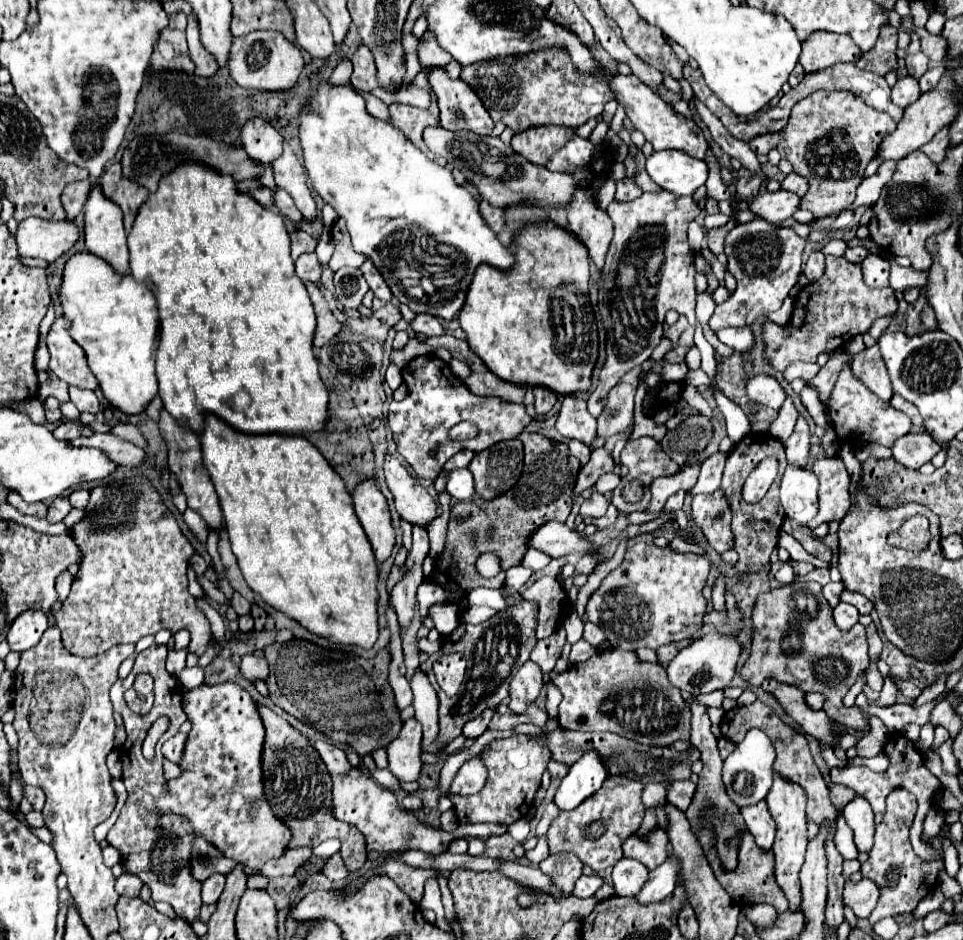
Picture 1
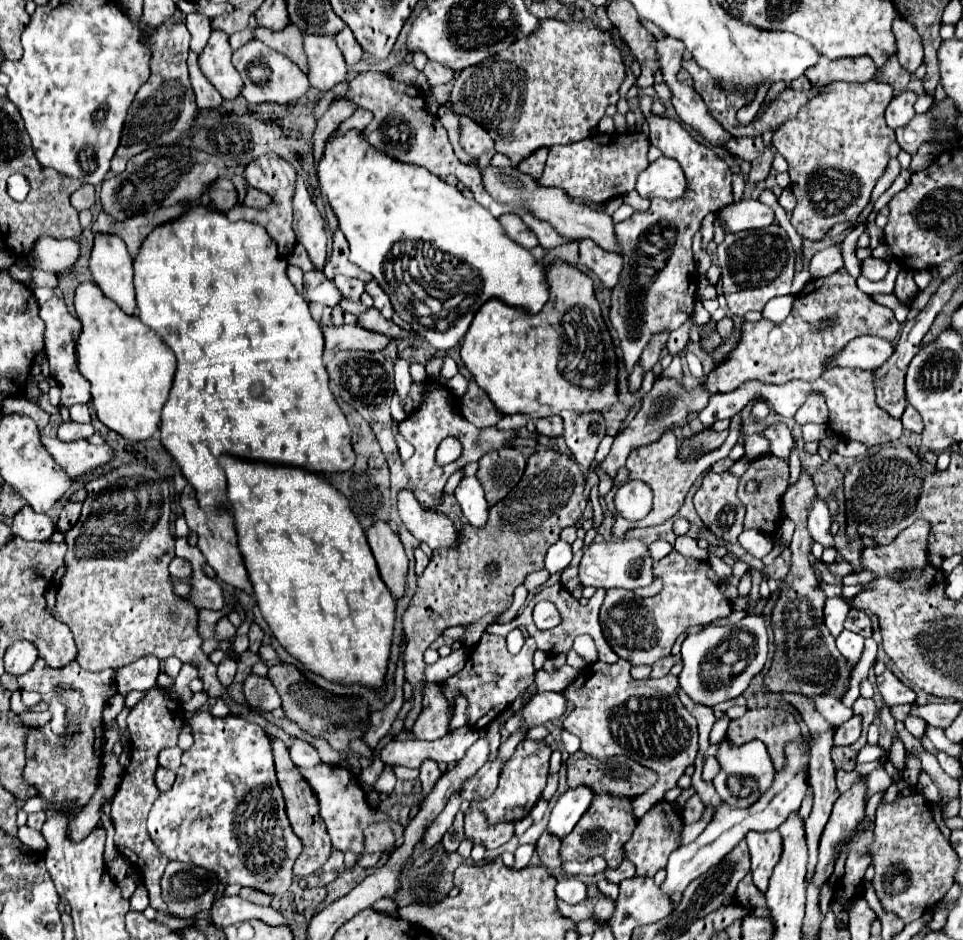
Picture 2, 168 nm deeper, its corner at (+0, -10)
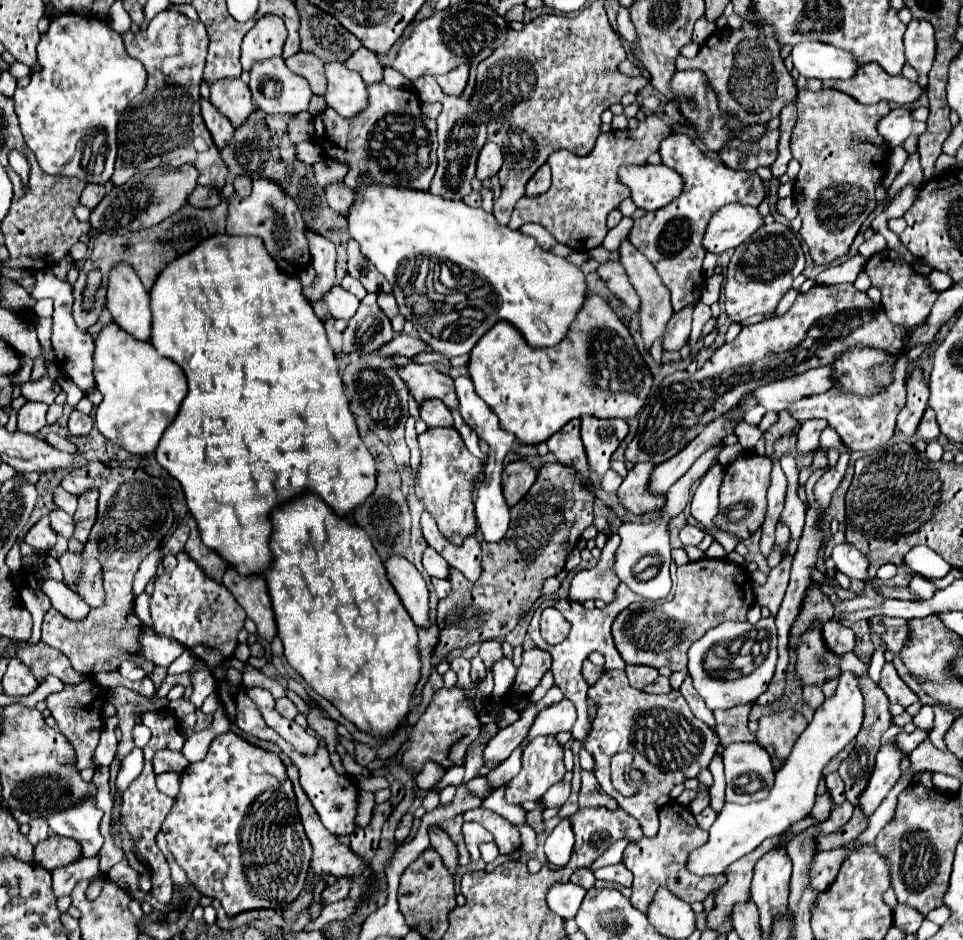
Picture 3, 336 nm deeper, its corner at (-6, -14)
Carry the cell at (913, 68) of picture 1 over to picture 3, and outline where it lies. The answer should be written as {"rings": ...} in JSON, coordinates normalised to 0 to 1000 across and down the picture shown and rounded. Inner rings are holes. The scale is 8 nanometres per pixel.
{"rings":[[[948,19],[940,34],[940,62],[954,77],[963,79],[971,64],[971,32],[963,21]]]}

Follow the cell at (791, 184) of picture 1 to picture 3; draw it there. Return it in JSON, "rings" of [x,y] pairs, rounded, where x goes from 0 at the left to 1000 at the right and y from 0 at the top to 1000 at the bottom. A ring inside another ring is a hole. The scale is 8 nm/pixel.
{"rings":[[[819,209],[819,211],[813,211],[813,213],[809,213],[807,215],[807,219],[805,219],[805,223],[811,228],[811,230],[815,230],[815,232],[819,232],[819,234],[823,234],[826,230],[828,230],[828,221],[826,221],[826,213]]]}

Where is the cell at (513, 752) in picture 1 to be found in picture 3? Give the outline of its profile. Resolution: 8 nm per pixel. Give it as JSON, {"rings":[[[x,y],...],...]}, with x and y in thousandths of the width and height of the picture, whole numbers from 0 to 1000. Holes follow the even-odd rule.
{"rings":[[[558,783],[543,796],[541,804],[541,821],[524,836],[524,851],[529,855],[541,855],[545,851],[558,853],[576,832],[585,830],[587,826],[587,813],[585,813],[585,794],[578,789],[576,783]]]}

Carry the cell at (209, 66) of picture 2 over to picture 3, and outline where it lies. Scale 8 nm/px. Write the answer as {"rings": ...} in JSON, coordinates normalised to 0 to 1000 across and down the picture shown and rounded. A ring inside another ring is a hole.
{"rings":[[[225,85],[219,89],[219,111],[238,126],[242,136],[252,134],[263,119],[261,98],[250,85]]]}

